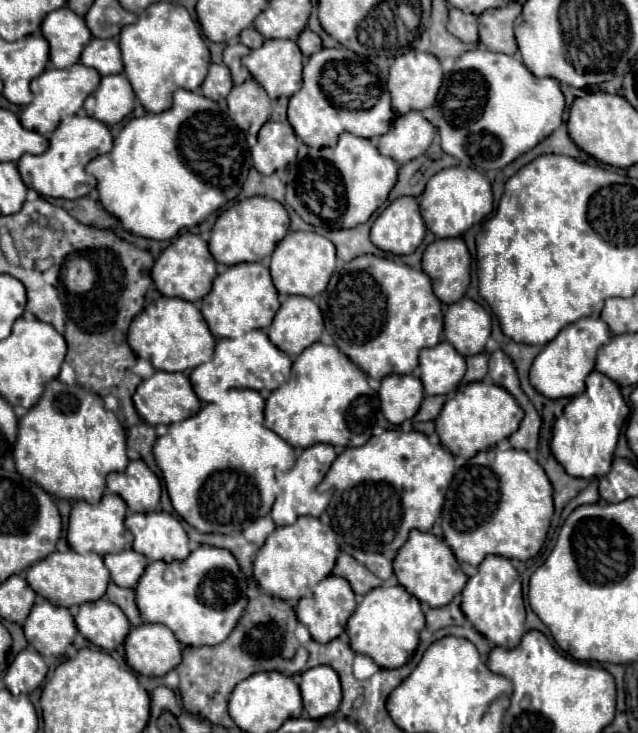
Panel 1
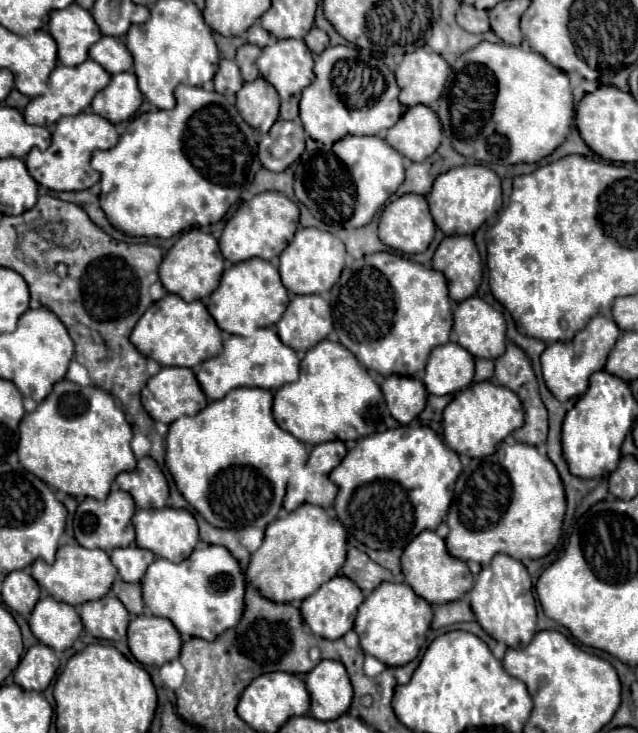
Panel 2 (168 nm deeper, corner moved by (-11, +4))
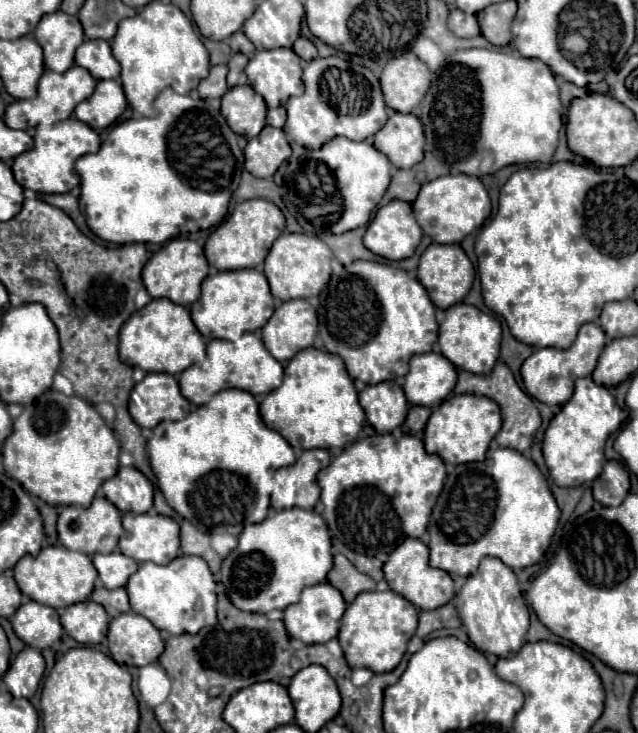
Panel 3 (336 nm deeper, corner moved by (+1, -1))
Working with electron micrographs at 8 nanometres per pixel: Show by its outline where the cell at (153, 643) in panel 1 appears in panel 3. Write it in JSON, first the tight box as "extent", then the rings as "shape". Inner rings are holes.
{"extent":[108,613,164,667],"shape":[[[124,613],[110,621],[108,649],[118,665],[144,667],[164,653],[160,631],[142,615]]]}

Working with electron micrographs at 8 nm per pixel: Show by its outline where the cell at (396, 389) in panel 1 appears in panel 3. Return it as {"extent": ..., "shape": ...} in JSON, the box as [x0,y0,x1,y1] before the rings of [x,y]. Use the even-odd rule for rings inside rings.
{"extent":[360,381,408,433],"shape":[[[384,381],[378,385],[368,385],[362,393],[360,393],[360,403],[366,411],[366,417],[370,421],[370,425],[378,431],[378,433],[390,433],[396,427],[400,427],[408,415],[408,401],[404,399],[404,391],[398,383],[394,381]]]}

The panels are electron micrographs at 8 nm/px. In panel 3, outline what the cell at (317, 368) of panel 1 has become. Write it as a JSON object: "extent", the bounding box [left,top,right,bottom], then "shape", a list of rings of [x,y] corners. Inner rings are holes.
{"extent":[260,349,364,449],"shape":[[[304,349],[300,351],[286,367],[284,371],[284,383],[276,389],[270,391],[262,403],[260,403],[260,415],[262,421],[278,431],[294,449],[334,449],[334,447],[346,447],[356,441],[358,431],[364,423],[364,409],[360,407],[358,401],[358,391],[354,387],[354,381],[350,379],[348,371],[344,371],[344,361],[338,355],[332,355],[328,351],[320,349]]]}

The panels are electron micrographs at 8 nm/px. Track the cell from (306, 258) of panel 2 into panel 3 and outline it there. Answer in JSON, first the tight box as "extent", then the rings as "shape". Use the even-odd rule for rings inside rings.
{"extent":[264,233,332,299],"shape":[[[282,233],[266,257],[264,275],[276,299],[308,299],[318,295],[330,281],[330,261],[332,251],[318,237],[310,237],[304,233]]]}

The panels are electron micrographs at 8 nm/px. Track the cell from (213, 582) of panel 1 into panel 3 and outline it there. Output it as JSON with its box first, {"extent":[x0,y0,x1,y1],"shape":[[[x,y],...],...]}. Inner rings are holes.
{"extent":[126,557,218,635],"shape":[[[176,557],[174,561],[170,561],[168,565],[156,565],[156,563],[142,563],[138,567],[138,571],[132,575],[132,579],[128,579],[126,583],[126,591],[130,595],[130,605],[132,611],[138,615],[144,615],[148,621],[152,621],[154,627],[158,627],[160,631],[168,631],[170,635],[196,635],[200,629],[204,627],[214,627],[218,623],[218,595],[216,595],[216,581],[214,575],[208,569],[208,563],[202,557]]]}

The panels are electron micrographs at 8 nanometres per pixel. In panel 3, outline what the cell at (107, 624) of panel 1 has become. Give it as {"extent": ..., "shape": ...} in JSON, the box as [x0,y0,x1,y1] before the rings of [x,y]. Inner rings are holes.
{"extent":[60,601,110,645],"shape":[[[82,601],[82,603],[70,605],[64,609],[60,621],[64,631],[78,643],[96,645],[106,641],[110,617],[104,611],[104,607],[100,607],[100,603]]]}

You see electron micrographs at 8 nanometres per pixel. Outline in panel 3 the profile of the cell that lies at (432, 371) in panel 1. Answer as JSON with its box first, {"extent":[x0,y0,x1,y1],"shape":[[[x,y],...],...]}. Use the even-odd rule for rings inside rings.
{"extent":[404,353,458,407],"shape":[[[422,353],[410,359],[404,393],[412,405],[438,407],[456,387],[458,371],[440,353]]]}

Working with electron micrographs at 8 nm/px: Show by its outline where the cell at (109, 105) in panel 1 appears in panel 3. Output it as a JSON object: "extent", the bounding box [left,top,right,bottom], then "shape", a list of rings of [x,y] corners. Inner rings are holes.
{"extent":[74,81,126,132],"shape":[[[98,81],[90,99],[86,99],[74,110],[75,117],[100,132],[112,125],[126,109],[126,95],[118,81]]]}

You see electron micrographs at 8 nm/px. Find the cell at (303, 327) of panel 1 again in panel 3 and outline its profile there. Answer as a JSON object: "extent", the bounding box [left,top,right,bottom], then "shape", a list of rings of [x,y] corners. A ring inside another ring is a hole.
{"extent":[262,299,318,363],"shape":[[[292,299],[282,303],[262,327],[262,341],[272,357],[284,363],[298,351],[312,347],[316,331],[318,319],[314,307],[306,299]]]}

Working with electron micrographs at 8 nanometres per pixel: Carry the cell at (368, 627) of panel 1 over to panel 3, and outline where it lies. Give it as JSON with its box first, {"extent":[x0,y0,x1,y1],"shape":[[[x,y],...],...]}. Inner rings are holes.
{"extent":[340,591,418,673],"shape":[[[368,591],[360,593],[354,603],[348,605],[340,625],[340,645],[344,649],[350,667],[366,667],[374,673],[392,671],[404,657],[410,637],[418,627],[418,609],[394,591]]]}

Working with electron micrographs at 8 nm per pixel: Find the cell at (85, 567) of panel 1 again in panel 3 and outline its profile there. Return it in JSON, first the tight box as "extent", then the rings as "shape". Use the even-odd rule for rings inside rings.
{"extent":[14,545,98,609],"shape":[[[50,545],[40,551],[38,557],[22,557],[14,567],[14,579],[24,595],[28,595],[32,601],[44,603],[54,609],[64,609],[72,603],[86,601],[92,591],[94,583],[98,579],[98,571],[92,565],[92,559],[84,553],[68,551],[62,545]]]}

